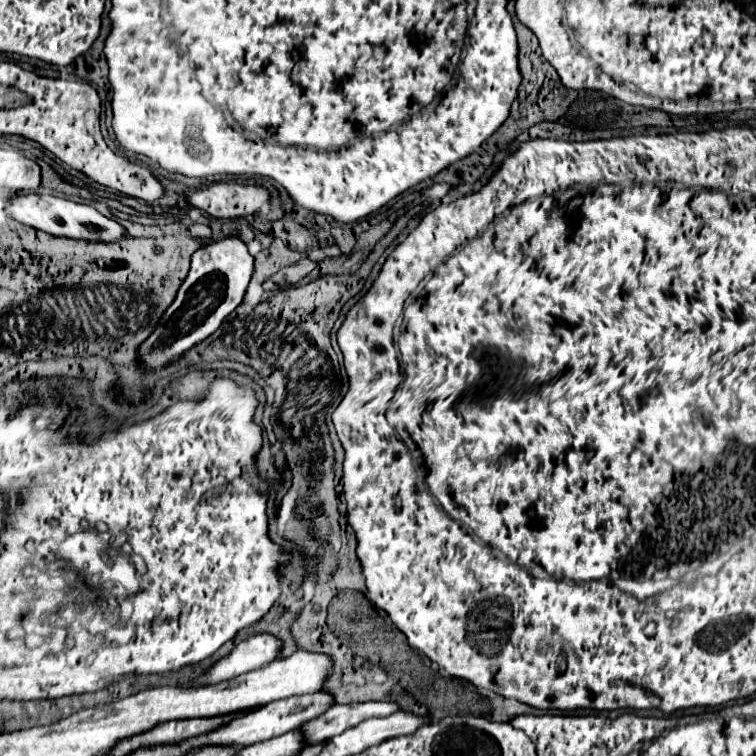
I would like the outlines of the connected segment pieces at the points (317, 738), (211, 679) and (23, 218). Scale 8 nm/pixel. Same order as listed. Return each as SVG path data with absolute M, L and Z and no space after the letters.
M356 702L346 706L334 704L332 708L328 708L328 712L324 712L324 716L318 716L308 724L300 724L300 732L308 736L308 746L312 746L336 734L342 734L344 730L354 728L372 716L388 716L396 710L400 708L394 702Z
M270 634L252 636L244 642L240 642L228 656L218 660L204 676L200 676L194 684L216 684L220 680L230 680L232 676L250 672L254 668L262 668L264 664L276 660L278 652L282 648L282 642Z
M20 194L20 196L12 196L12 200L8 200L8 214L32 228L38 228L42 232L48 232L52 236L66 236L66 238L76 238L76 240L96 240L96 242L116 242L118 238L126 236L126 230L102 216L98 210L94 210L88 204L80 204L74 200L66 200L66 198L58 198L58 196L40 196L40 194Z

